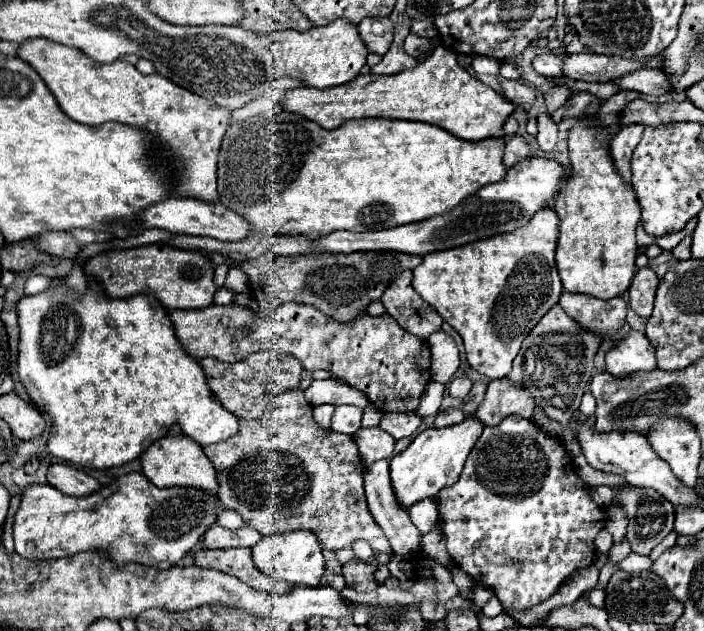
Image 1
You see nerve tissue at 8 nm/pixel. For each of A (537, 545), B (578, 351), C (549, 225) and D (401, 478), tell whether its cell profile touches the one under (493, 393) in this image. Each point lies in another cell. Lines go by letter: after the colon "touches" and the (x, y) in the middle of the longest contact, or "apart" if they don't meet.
A: touches (509, 415)
B: touches (524, 387)
C: touches (498, 378)
D: touches (479, 420)

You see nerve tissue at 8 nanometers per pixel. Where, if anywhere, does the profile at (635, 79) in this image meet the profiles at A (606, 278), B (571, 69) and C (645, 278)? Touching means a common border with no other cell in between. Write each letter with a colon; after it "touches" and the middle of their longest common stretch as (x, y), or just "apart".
A: touches (631, 90)
B: touches (635, 69)
C: apart

